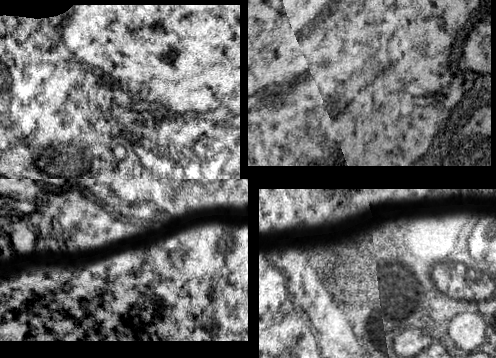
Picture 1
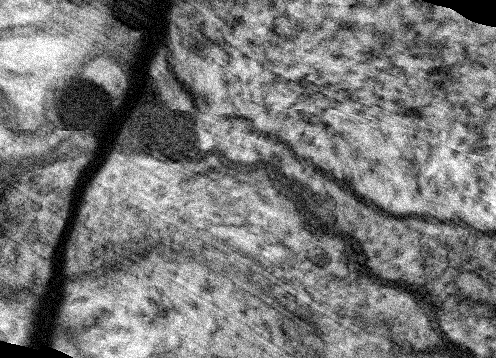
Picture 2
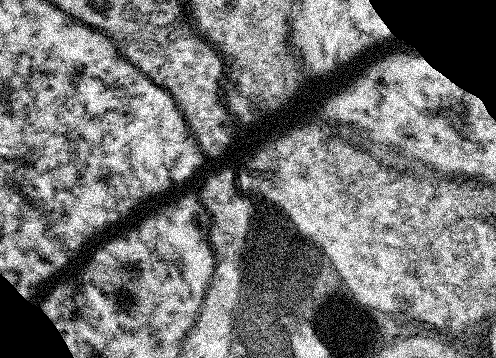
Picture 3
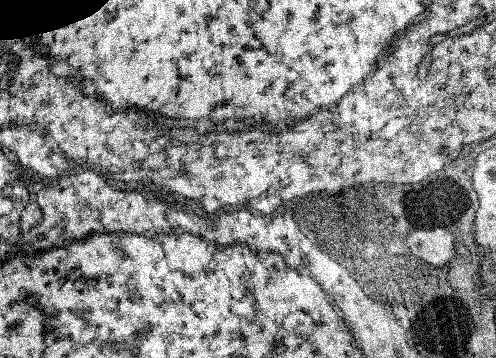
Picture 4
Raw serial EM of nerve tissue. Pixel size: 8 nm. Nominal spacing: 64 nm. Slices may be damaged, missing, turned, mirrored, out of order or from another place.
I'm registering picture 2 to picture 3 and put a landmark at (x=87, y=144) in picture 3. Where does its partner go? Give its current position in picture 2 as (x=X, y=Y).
(x=389, y=110)

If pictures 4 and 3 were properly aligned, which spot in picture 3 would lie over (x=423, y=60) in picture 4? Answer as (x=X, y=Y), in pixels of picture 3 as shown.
(x=464, y=220)

